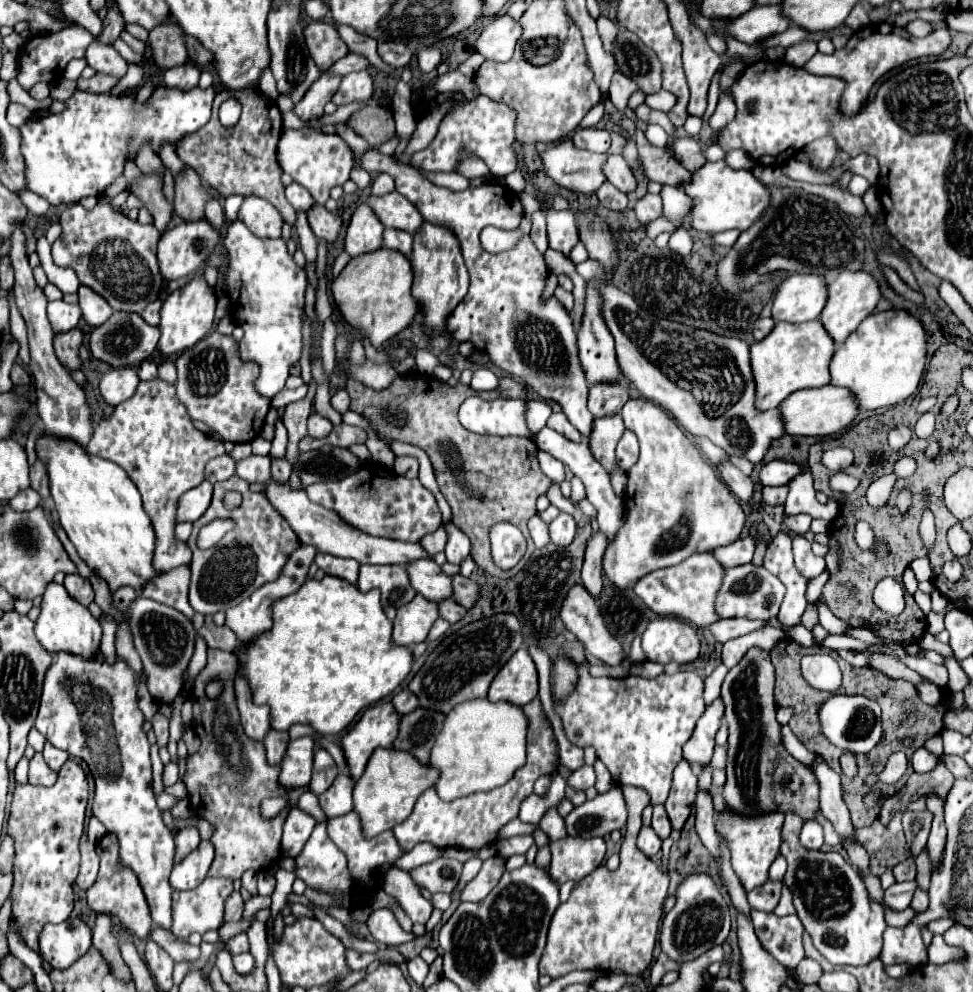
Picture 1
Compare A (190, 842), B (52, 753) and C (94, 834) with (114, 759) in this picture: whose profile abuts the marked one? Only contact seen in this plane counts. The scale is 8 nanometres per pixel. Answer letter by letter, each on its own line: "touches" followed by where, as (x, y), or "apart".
A: touches (174, 849)
B: touches (59, 747)
C: touches (101, 823)

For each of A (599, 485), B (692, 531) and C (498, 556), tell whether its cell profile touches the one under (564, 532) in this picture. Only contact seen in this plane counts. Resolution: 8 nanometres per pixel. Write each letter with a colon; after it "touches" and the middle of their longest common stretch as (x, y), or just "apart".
A: apart
B: apart
C: apart

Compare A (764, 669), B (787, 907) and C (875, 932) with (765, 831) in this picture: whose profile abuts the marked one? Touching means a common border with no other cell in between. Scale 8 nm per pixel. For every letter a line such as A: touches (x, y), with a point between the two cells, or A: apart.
A: touches (755, 816)
B: apart
C: touches (780, 833)

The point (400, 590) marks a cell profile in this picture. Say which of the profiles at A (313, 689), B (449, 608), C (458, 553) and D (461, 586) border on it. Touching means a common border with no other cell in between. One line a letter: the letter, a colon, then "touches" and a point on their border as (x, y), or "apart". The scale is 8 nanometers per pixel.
A: touches (369, 591)
B: apart
C: apart
D: apart

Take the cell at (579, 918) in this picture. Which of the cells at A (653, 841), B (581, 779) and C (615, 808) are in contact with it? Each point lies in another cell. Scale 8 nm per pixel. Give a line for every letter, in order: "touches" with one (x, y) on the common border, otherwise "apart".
A: touches (638, 847)
B: apart
C: touches (626, 805)

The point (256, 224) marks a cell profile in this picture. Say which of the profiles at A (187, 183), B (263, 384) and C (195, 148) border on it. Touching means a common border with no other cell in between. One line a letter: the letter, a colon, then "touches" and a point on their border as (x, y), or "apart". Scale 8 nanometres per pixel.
A: apart
B: touches (254, 233)
C: touches (269, 203)

